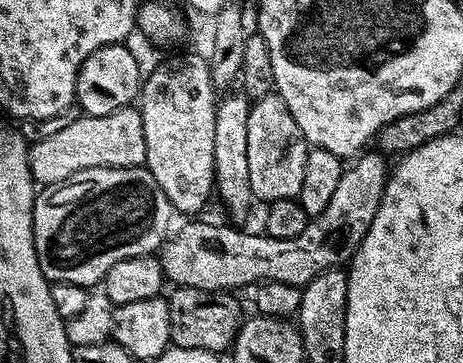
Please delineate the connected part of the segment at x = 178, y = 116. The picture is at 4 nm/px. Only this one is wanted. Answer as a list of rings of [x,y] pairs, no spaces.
[[[177,54],[161,63],[140,87],[139,109],[145,132],[145,167],[157,179],[176,213],[195,214],[201,211],[215,190],[214,150],[217,112],[217,89],[212,82],[210,61],[199,54]]]

